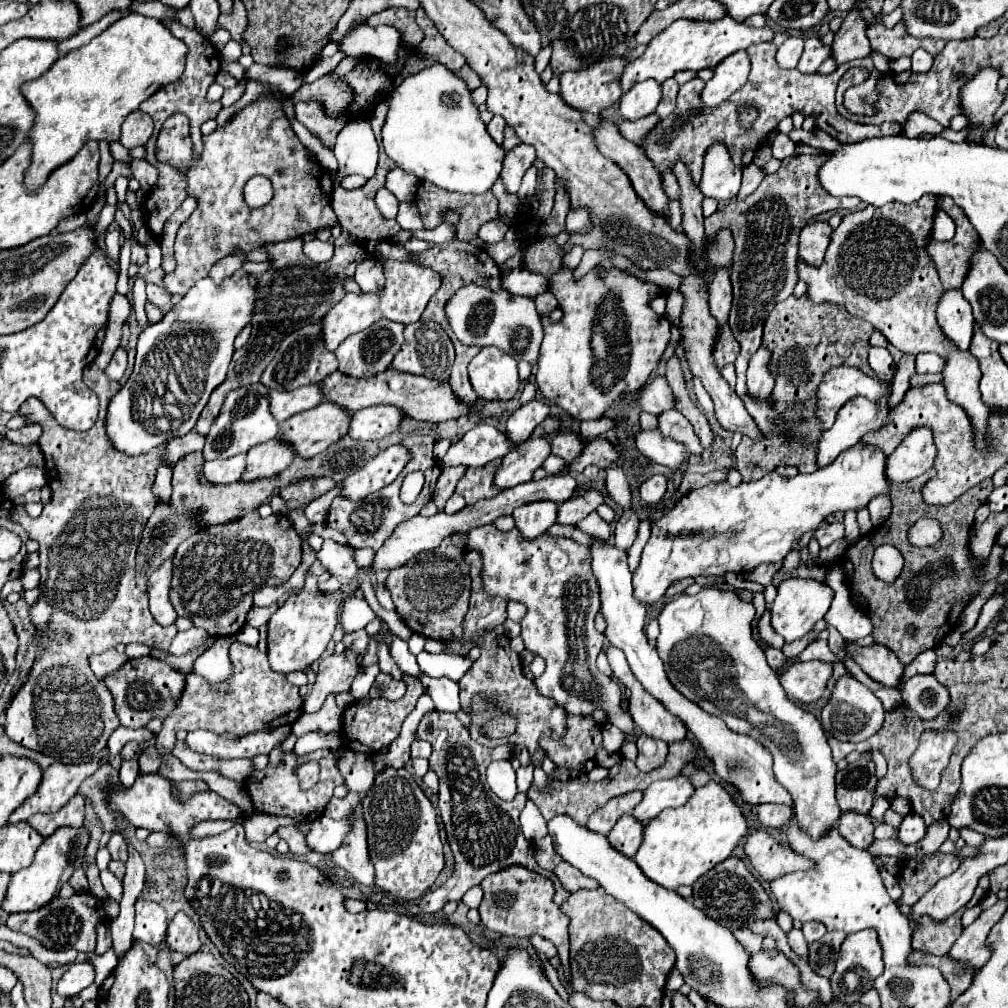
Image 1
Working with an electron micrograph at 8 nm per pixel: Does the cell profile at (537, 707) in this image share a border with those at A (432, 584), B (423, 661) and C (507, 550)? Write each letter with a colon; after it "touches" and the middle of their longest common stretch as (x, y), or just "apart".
A: touches (468, 599)
B: touches (465, 672)
C: touches (481, 577)

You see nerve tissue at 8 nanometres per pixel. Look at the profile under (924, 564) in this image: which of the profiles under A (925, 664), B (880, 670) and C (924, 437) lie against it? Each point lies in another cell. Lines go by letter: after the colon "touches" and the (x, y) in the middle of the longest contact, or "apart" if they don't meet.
A: touches (917, 655)
B: touches (891, 651)
C: touches (912, 477)

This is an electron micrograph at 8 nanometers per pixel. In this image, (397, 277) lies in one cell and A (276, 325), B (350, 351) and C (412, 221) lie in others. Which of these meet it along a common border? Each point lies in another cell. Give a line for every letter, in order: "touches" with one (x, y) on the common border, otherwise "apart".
A: touches (333, 306)
B: touches (368, 327)
C: apart

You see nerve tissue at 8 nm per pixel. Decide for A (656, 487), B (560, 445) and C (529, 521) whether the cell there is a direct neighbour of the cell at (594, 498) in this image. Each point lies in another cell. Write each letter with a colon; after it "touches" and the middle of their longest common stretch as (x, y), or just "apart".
A: apart
B: apart
C: touches (556, 512)

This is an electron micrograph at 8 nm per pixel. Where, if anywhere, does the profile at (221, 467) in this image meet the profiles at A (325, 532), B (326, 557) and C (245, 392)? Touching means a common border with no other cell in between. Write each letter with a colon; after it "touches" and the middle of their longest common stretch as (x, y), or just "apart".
A: apart
B: apart
C: touches (228, 457)

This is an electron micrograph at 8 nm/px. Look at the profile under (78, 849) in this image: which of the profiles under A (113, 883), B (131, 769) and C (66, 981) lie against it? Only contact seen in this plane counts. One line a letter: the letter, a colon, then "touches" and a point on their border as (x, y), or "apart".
A: apart
B: apart
C: apart

